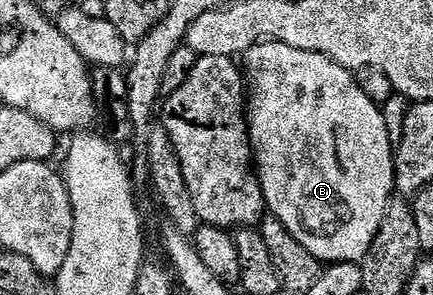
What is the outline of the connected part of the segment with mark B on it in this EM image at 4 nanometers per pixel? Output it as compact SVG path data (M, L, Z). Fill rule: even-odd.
M266 41L256 43L249 52L250 65L247 68L248 78L253 79L253 111L251 107L251 133L254 140L255 166L261 177L262 187L268 198L281 206L279 218L283 223L289 219L303 229L299 242L310 254L322 264L361 263L372 252L373 242L377 240L381 226L387 221L389 204L394 198L393 182L397 179L397 167L393 164L393 139L389 136L389 123L383 112L377 108L377 103L357 84L358 76L339 65L331 57L323 53L315 53L307 49L295 49L286 43Z

